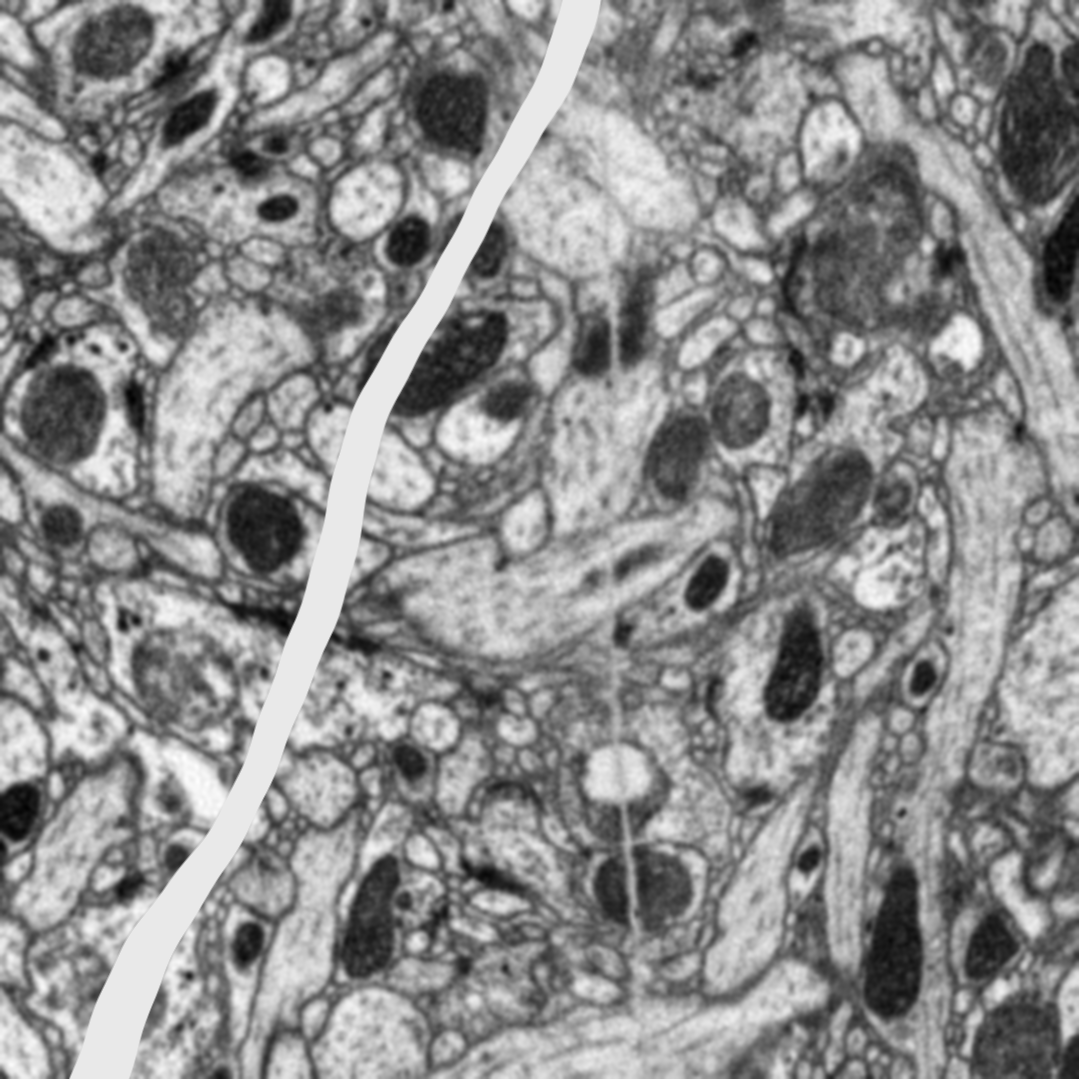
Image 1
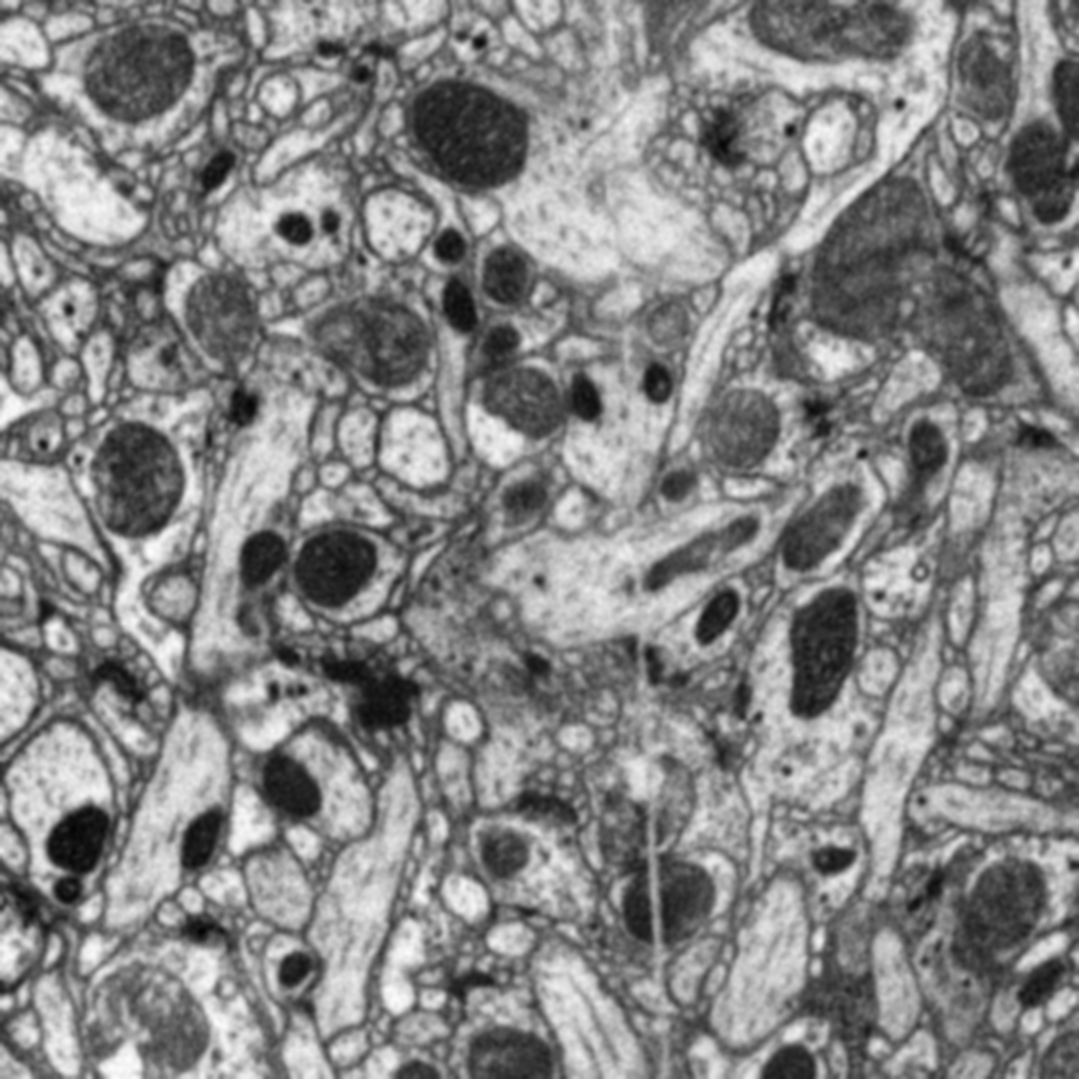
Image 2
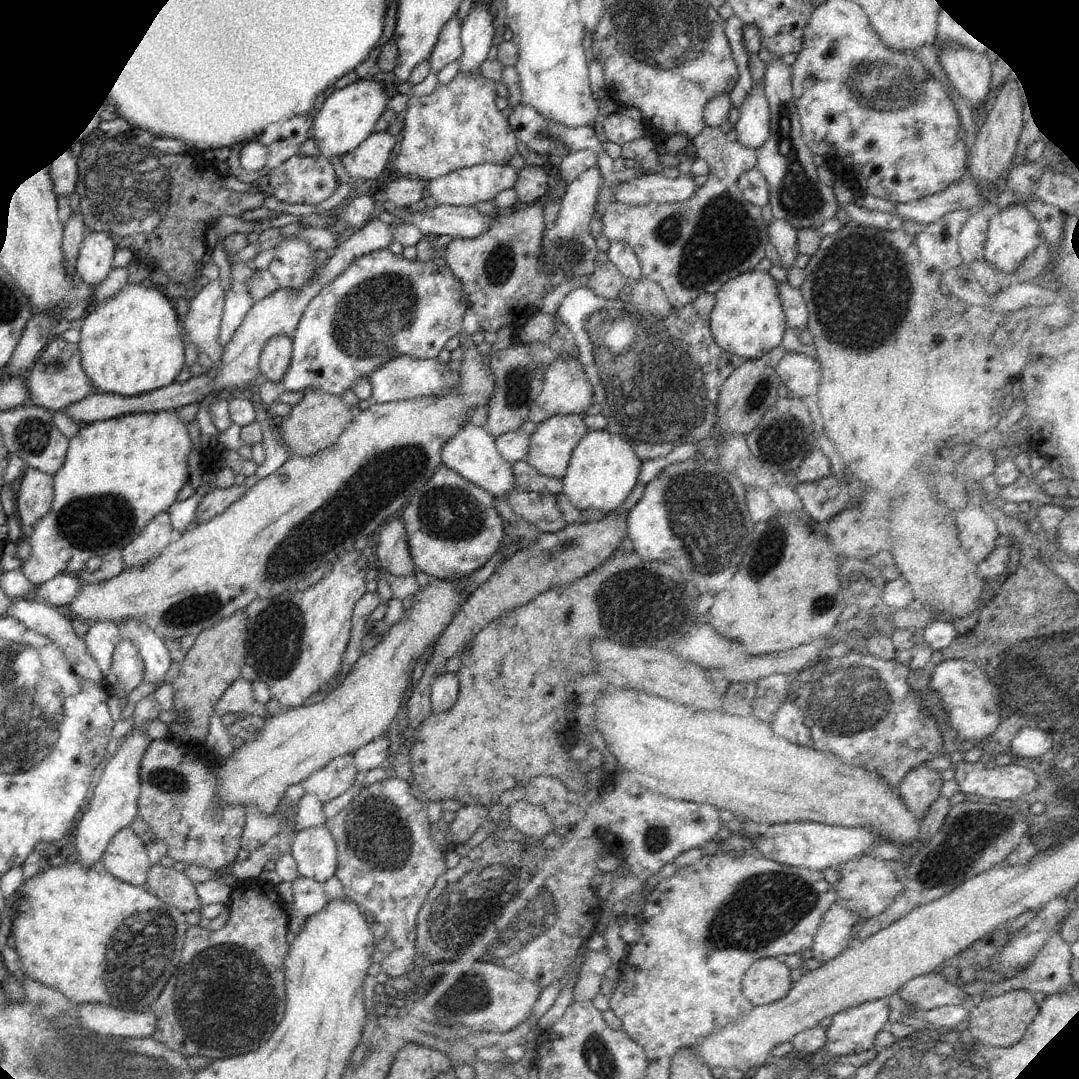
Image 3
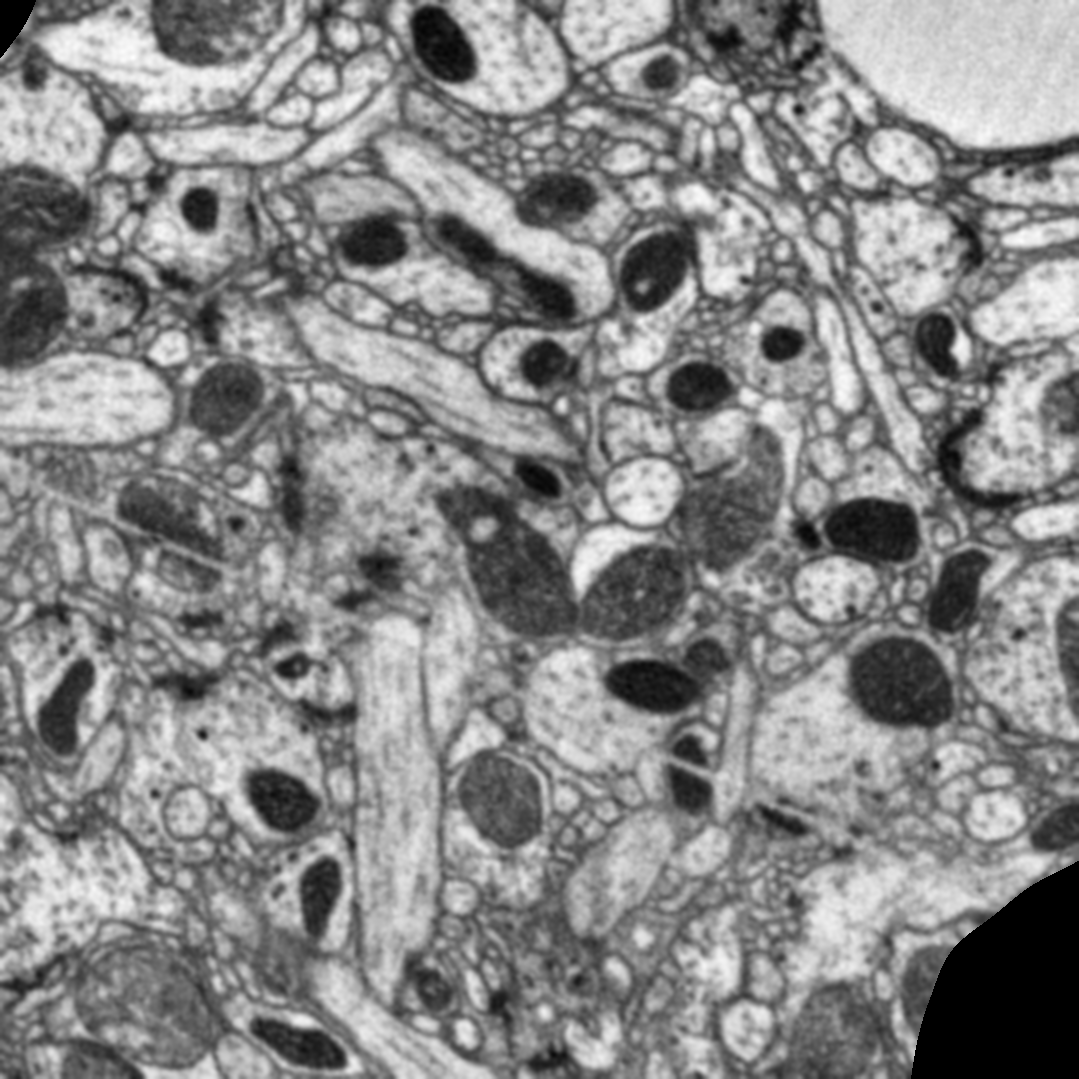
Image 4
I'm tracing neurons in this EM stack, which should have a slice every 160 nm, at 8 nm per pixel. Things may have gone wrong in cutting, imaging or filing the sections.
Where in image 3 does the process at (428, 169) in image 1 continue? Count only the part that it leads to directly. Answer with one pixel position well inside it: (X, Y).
(800, 372)

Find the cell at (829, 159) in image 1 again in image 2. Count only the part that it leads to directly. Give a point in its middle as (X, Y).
(829, 142)

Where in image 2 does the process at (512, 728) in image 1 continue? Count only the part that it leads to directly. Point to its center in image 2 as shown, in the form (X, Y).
(578, 739)

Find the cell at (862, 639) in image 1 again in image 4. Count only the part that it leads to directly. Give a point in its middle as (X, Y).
(187, 815)

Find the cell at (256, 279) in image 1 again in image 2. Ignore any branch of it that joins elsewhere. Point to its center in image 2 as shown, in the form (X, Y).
(313, 289)

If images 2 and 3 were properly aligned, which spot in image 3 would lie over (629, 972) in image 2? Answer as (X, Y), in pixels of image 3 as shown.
(378, 1012)

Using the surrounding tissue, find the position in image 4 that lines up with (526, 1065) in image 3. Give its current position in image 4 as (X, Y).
(44, 614)

